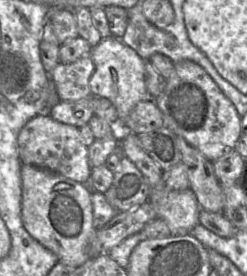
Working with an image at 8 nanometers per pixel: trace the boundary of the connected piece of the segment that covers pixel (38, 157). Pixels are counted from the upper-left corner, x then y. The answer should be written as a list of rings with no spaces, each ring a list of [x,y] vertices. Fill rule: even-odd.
[[[47,113],[33,117],[22,127],[17,138],[17,151],[22,164],[60,174],[81,184],[89,184],[91,167],[88,147],[83,144],[79,129],[58,122]]]

